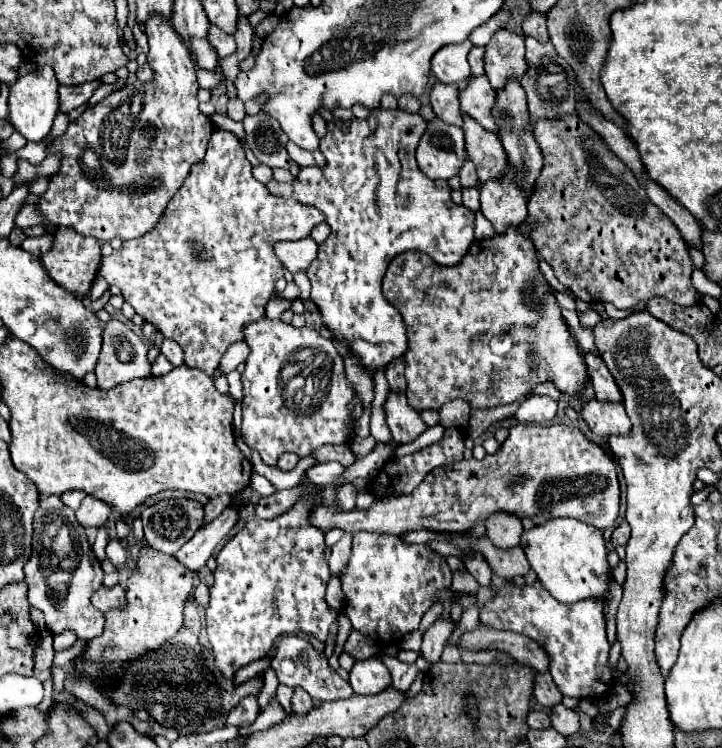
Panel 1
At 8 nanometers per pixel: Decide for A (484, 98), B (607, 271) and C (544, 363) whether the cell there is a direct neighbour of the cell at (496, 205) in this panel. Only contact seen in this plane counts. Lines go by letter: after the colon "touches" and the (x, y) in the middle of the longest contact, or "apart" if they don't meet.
A: apart
B: touches (527, 207)
C: touches (506, 230)

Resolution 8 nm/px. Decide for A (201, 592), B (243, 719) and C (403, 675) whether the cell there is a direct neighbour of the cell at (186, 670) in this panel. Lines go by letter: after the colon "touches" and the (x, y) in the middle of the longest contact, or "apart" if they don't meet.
A: touches (196, 603)
B: touches (235, 706)
C: apart

